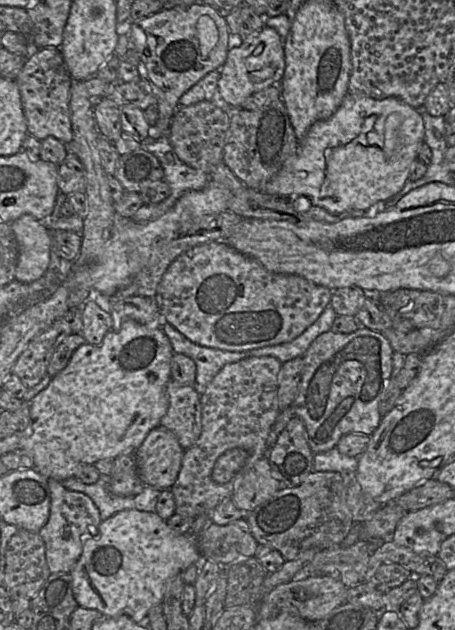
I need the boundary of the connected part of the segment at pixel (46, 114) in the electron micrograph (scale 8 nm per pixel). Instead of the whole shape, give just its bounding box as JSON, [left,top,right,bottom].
[16,49,73,144]

